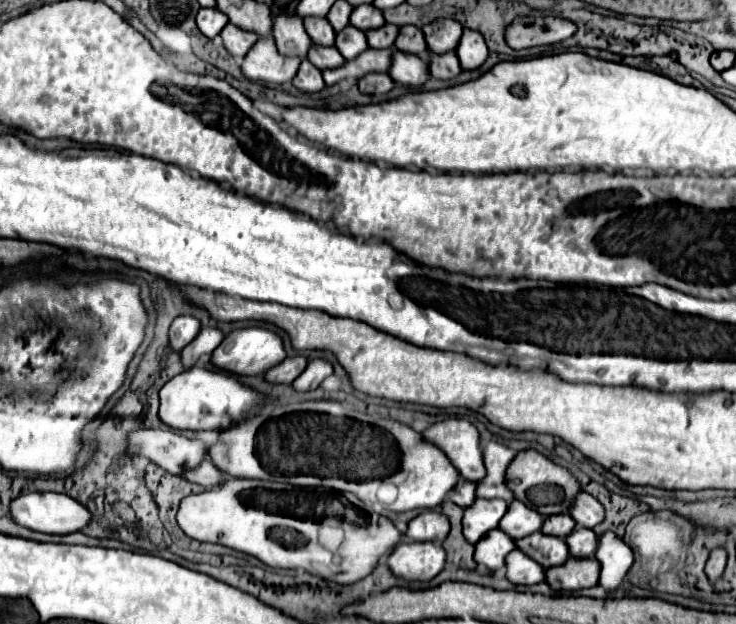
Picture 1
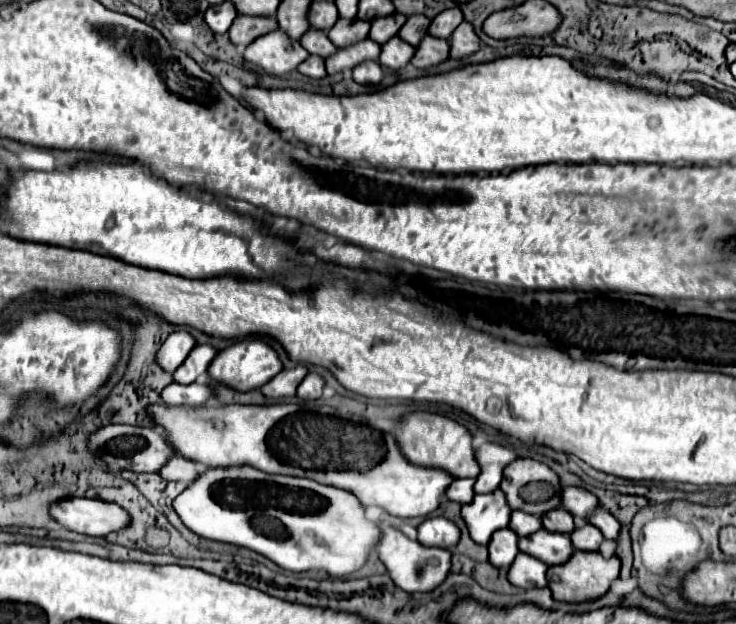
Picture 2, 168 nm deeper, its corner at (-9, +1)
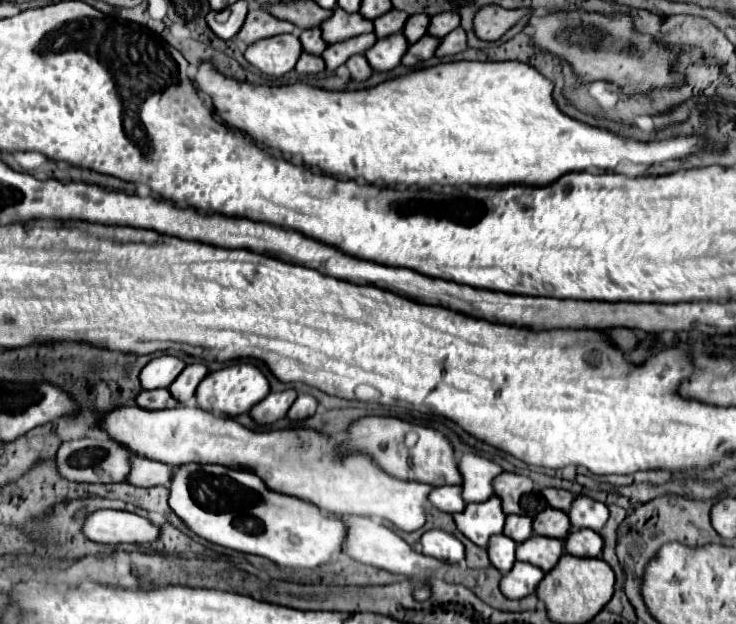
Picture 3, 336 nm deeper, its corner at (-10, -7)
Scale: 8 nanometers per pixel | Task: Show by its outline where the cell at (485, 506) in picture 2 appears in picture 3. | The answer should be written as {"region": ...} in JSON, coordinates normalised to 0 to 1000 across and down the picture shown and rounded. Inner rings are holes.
{"region":[[[667,795],[662,804],[654,808],[635,808],[635,814],[626,824],[618,824],[615,830],[621,846],[654,878],[664,872],[667,859],[681,856],[686,843],[681,798],[675,795]]]}

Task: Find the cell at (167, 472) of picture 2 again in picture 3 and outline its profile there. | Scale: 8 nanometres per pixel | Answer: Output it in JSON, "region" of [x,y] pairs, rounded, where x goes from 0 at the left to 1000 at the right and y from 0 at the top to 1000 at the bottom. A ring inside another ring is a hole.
{"region":[[[183,731],[173,772],[183,776],[183,779],[197,779],[197,782],[200,779],[230,779],[232,776],[232,756],[235,756],[235,750],[221,744],[221,740]]]}

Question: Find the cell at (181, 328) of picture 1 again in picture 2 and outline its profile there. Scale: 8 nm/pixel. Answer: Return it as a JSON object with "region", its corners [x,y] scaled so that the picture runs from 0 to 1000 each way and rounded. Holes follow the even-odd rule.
{"region":[[[250,529],[234,532],[226,542],[226,548],[217,554],[215,571],[212,571],[212,583],[223,596],[234,599],[253,577],[253,571],[258,567],[261,558],[264,558],[264,542],[255,532],[250,532]]]}

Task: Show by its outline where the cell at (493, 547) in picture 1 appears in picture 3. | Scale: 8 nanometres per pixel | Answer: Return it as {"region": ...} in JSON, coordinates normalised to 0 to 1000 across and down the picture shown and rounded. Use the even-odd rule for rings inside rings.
{"region":[[[678,856],[678,859],[667,862],[667,869],[662,875],[664,897],[681,920],[689,920],[697,910],[700,878],[702,878],[702,872],[694,862],[689,862],[686,856]]]}

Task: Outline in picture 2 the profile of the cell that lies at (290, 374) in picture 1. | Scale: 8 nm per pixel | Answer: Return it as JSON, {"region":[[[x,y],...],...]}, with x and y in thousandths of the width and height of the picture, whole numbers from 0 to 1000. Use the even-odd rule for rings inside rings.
{"region":[[[405,583],[402,590],[394,593],[383,593],[378,603],[372,603],[364,615],[359,615],[353,622],[353,628],[361,638],[389,638],[389,635],[399,635],[405,615],[413,609],[416,603],[416,587]]]}

